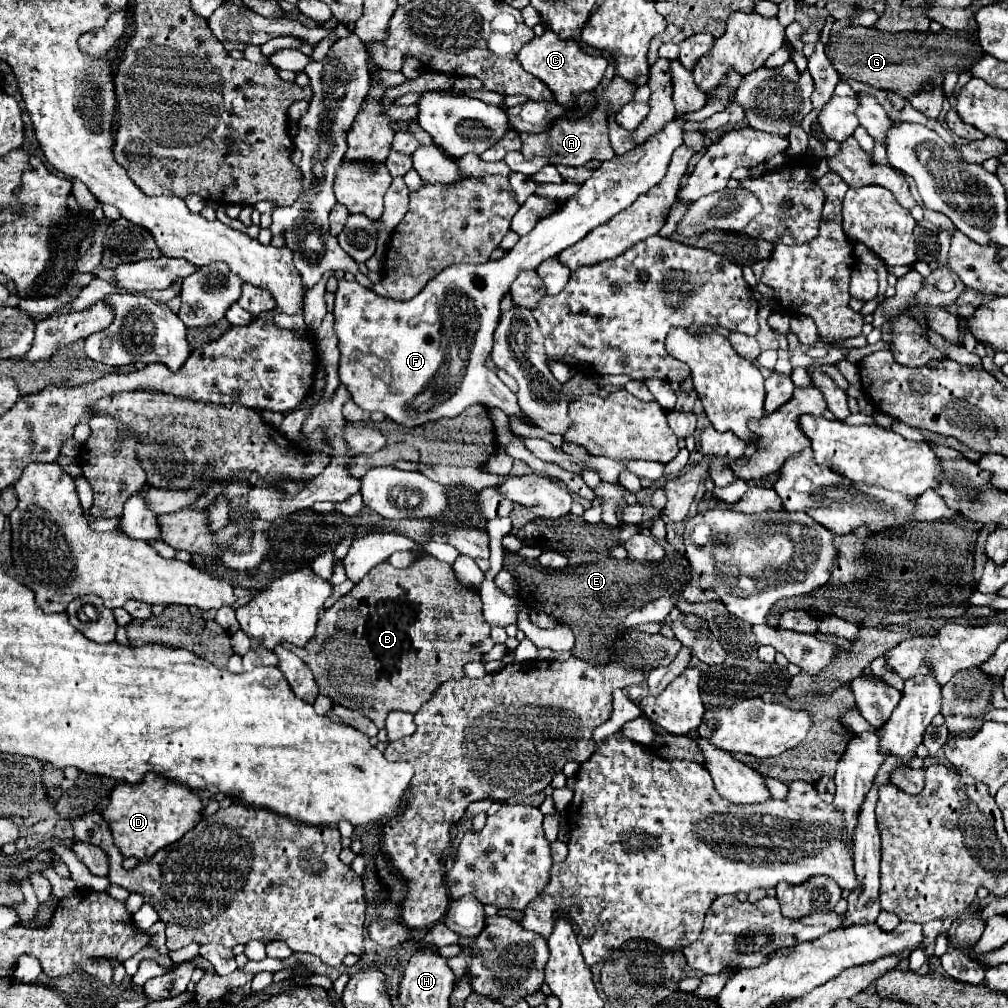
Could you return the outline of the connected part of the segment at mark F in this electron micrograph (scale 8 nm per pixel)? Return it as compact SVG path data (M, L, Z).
M674 119L674 121L670 121L658 135L650 135L650 139L646 139L646 141L644 141L642 145L638 145L636 149L632 149L632 151L628 151L628 153L624 153L624 155L618 155L618 157L614 157L614 159L610 159L610 161L604 161L604 163L594 171L594 175L592 175L588 181L582 183L580 191L578 191L572 199L564 201L564 205L562 205L558 211L554 211L552 215L548 215L548 217L544 217L542 221L538 221L536 227L534 227L528 235L520 237L520 241L514 245L514 249L510 249L500 261L488 261L488 263L484 263L484 265L450 265L450 267L446 267L444 271L440 271L440 273L438 273L414 299L410 299L410 301L394 301L394 299L390 301L390 299L382 299L380 295L374 295L374 291L362 287L362 285L356 283L356 281L346 281L346 279L338 281L336 305L334 305L334 311L332 311L332 313L334 313L334 333L336 333L336 337L338 337L338 349L340 349L340 371L338 371L338 373L340 373L340 383L350 391L352 401L354 401L360 409L364 409L364 411L380 411L380 413L384 413L388 419L392 419L394 423L400 423L400 425L404 425L404 427L418 427L418 425L424 425L424 423L428 423L428 421L436 421L436 419L444 419L444 417L458 417L466 407L470 407L470 405L474 405L474 403L482 403L484 407L498 407L498 409L502 409L508 417L516 417L518 421L534 427L536 423L534 423L530 417L526 417L526 415L522 413L522 409L518 407L516 395L498 379L496 371L492 371L492 369L488 369L488 367L484 365L486 357L488 357L490 351L492 351L494 327L498 325L498 319L500 319L500 299L504 297L506 291L510 291L510 283L512 283L512 279L518 277L520 271L524 271L524 269L536 269L542 261L558 255L558 253L564 251L566 247L572 247L574 243L578 243L580 239L584 239L584 235L588 235L594 227L610 221L616 213L620 213L620 211L624 211L626 207L630 207L642 193L646 193L646 191L652 189L656 183L660 183L660 179L666 175L666 167L668 167L668 163L670 163L670 157L672 157L674 149L684 143L684 139L682 139L682 125L684 125L682 119Z

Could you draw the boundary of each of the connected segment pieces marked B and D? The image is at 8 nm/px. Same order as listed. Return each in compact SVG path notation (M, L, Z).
M430 557L430 559L422 559L418 561L416 565L408 567L408 569L396 569L392 567L388 561L382 561L378 563L374 569L370 569L370 573L358 583L352 587L352 591L348 595L344 595L342 599L338 599L332 607L328 607L324 611L324 615L318 619L318 625L316 625L316 633L314 637L310 639L310 643L304 647L304 649L296 649L296 647L290 647L290 643L284 643L286 649L294 649L296 655L300 659L304 659L304 663L312 669L314 673L314 679L316 679L316 685L320 689L322 695L330 697L332 703L338 703L338 705L344 705L348 709L354 709L354 711L362 711L368 719L372 719L372 723L378 727L378 729L384 729L384 719L390 711L394 709L402 709L402 711L420 711L424 703L430 701L430 695L436 693L436 689L450 681L450 679L462 679L464 675L464 665L470 663L470 661L480 661L482 659L482 653L478 651L478 645L490 635L490 625L486 623L484 615L482 615L482 601L480 601L480 595L476 589L470 589L470 587L464 587L456 577L454 577L454 571L448 563L440 563L438 559Z
M146 773L144 783L140 785L118 785L114 789L114 795L110 795L110 805L102 815L110 823L114 843L120 849L122 857L148 861L160 849L182 839L200 821L202 801L188 785L182 785L158 773Z

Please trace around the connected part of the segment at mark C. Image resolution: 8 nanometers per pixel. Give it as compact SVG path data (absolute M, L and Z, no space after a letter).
M544 31L544 35L534 37L530 43L526 43L518 53L518 61L524 71L528 71L530 75L546 83L546 87L550 87L556 103L562 103L568 107L570 103L574 103L574 93L590 91L598 87L608 67L608 61L604 57L588 55L586 51L580 49L578 43L560 39L558 35L554 35L554 31Z

